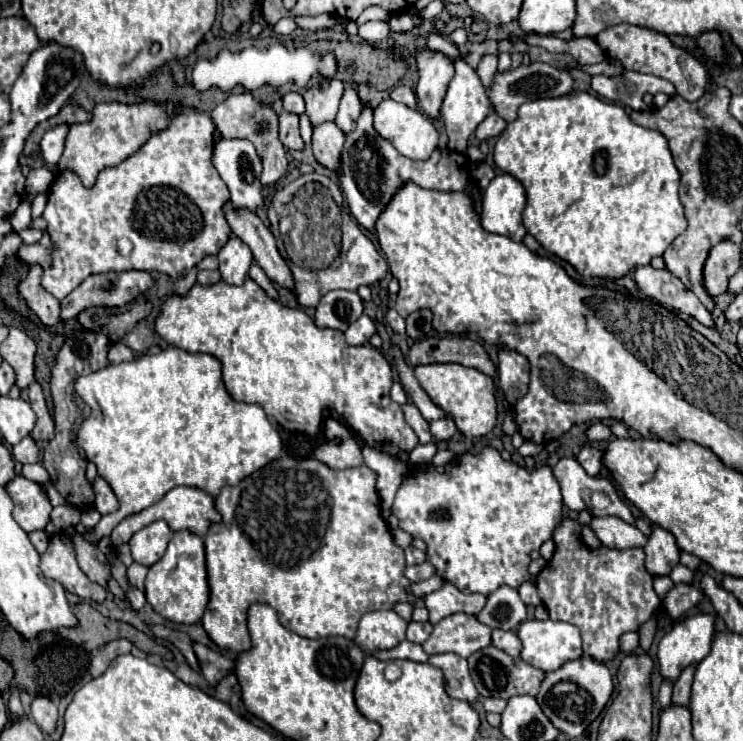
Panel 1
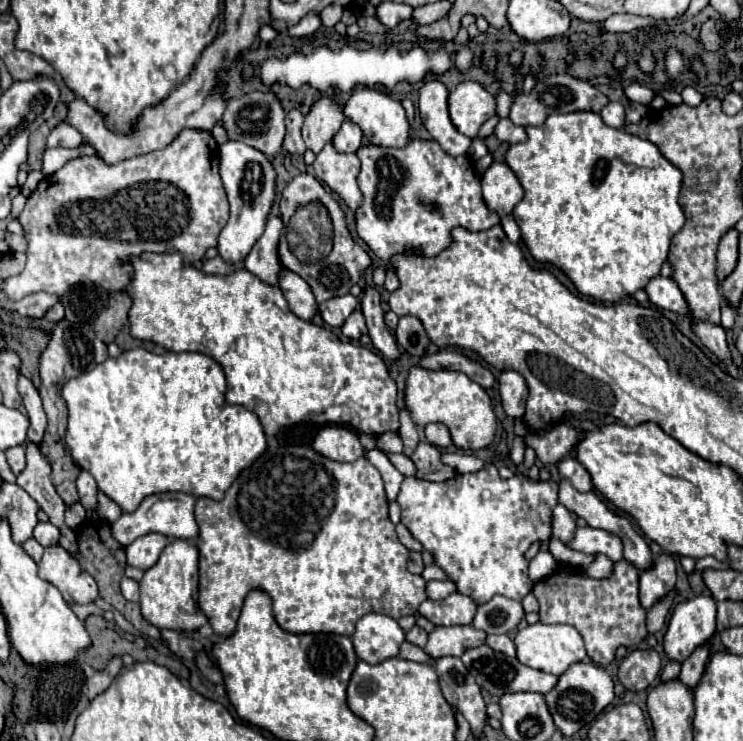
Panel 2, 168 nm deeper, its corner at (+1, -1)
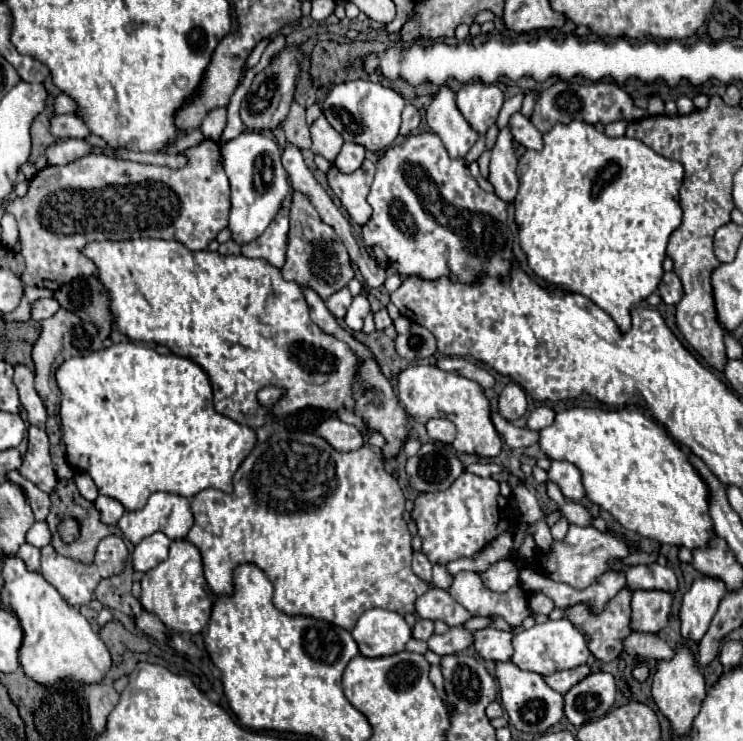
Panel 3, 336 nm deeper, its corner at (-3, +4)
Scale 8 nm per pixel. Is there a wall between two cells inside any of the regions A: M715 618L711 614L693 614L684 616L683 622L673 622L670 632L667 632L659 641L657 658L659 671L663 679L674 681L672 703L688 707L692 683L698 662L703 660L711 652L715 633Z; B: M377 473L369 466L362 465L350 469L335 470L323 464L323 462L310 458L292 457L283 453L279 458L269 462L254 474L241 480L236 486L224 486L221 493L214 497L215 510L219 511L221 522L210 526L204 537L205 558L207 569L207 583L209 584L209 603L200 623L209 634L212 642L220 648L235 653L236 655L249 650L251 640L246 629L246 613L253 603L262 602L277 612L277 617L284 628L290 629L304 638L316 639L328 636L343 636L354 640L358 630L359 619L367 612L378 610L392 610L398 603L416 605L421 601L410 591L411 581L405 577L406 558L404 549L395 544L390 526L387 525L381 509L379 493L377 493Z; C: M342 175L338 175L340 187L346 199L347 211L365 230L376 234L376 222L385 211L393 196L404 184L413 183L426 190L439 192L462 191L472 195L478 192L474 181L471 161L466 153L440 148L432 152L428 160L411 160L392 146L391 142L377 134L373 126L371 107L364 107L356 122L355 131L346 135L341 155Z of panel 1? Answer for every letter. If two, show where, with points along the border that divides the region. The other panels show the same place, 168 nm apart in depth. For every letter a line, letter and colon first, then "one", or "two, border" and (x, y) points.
A: two, border (697, 663), (687, 665), (680, 672), (676, 681)
B: one
C: one

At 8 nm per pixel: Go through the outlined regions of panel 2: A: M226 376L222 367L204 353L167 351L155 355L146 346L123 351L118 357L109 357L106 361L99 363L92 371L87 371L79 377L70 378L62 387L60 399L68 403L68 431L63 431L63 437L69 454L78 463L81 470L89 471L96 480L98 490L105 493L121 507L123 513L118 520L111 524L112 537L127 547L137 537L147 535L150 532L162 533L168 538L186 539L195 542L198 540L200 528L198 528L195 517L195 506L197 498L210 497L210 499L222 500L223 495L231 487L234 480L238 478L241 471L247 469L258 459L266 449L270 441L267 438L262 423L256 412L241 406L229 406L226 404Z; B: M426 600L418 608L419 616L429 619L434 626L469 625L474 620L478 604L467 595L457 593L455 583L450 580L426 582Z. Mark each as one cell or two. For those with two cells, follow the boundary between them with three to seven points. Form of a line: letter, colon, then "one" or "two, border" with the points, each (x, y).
A: two, border (197, 497), (183, 491), (158, 492), (146, 496), (134, 510), (123, 512)
B: two, border (456, 592), (451, 592), (439, 600), (426, 598)

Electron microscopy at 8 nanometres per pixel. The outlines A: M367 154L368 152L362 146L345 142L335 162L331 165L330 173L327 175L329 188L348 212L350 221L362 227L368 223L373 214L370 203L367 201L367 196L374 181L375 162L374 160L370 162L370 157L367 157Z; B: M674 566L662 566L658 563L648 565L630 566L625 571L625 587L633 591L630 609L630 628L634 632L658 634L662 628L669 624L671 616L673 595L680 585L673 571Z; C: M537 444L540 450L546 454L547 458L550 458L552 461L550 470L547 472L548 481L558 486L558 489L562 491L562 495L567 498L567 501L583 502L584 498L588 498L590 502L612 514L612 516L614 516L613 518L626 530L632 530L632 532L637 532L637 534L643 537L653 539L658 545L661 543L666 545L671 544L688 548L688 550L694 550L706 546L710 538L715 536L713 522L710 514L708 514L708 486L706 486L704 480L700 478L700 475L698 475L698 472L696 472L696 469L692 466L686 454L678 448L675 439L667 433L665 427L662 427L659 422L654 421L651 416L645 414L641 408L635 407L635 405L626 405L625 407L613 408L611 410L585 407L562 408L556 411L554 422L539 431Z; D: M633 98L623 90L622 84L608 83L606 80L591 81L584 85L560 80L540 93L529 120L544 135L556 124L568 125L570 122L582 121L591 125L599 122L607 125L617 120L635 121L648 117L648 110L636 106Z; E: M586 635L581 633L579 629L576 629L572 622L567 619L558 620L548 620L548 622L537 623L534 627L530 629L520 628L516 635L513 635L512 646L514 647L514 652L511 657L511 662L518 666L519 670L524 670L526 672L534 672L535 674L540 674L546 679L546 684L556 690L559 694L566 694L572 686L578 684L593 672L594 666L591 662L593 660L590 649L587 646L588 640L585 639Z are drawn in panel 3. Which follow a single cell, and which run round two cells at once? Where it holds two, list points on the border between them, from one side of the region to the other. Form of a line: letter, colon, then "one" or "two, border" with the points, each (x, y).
A: two, border (366, 156), (352, 173), (341, 173), (332, 165)
B: two, border (633, 591), (635, 589), (661, 589), (668, 591), (672, 595)
C: two, border (552, 461), (554, 459), (569, 461), (578, 470), (585, 497)
D: one
E: two, border (590, 664), (584, 663), (570, 669), (561, 669), (545, 677)

